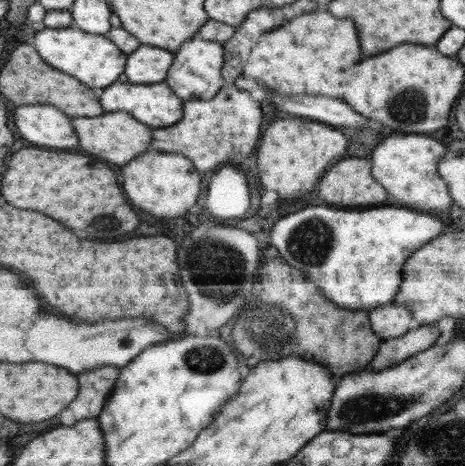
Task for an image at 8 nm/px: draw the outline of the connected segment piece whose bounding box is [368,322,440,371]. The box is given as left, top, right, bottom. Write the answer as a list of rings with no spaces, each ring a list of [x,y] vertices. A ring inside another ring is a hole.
[[[434,322],[413,331],[410,329],[407,334],[396,339],[382,340],[368,370],[381,371],[401,363],[418,352],[424,352],[436,343],[439,334],[438,324]]]

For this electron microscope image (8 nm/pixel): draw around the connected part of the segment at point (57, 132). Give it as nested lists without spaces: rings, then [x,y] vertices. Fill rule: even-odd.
[[[51,104],[20,106],[14,122],[22,138],[30,138],[32,144],[52,148],[76,148],[79,144],[72,118]]]

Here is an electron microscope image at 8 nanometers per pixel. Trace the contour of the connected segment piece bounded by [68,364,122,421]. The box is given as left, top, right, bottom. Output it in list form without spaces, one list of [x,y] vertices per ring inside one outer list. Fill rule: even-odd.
[[[102,365],[102,367],[82,371],[80,376],[80,396],[68,404],[74,420],[80,421],[96,418],[104,411],[112,390],[115,390],[116,379],[119,378],[121,367]]]

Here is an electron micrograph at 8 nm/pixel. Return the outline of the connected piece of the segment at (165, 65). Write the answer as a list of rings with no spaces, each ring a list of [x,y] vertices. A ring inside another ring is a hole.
[[[141,44],[131,53],[132,60],[127,60],[126,70],[123,73],[132,84],[162,83],[174,62],[173,51],[154,45]]]

